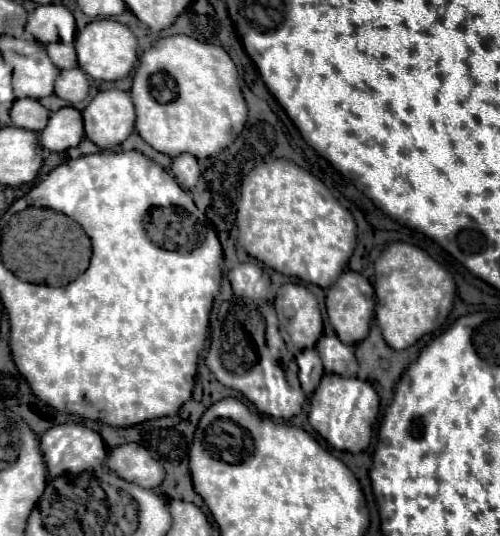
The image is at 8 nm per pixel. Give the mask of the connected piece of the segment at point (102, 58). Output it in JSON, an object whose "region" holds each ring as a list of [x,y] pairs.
{"region":[[[96,19],[88,23],[78,35],[76,35],[76,54],[78,67],[86,75],[90,75],[96,81],[118,81],[124,79],[136,65],[136,37],[132,31],[112,19]]]}

